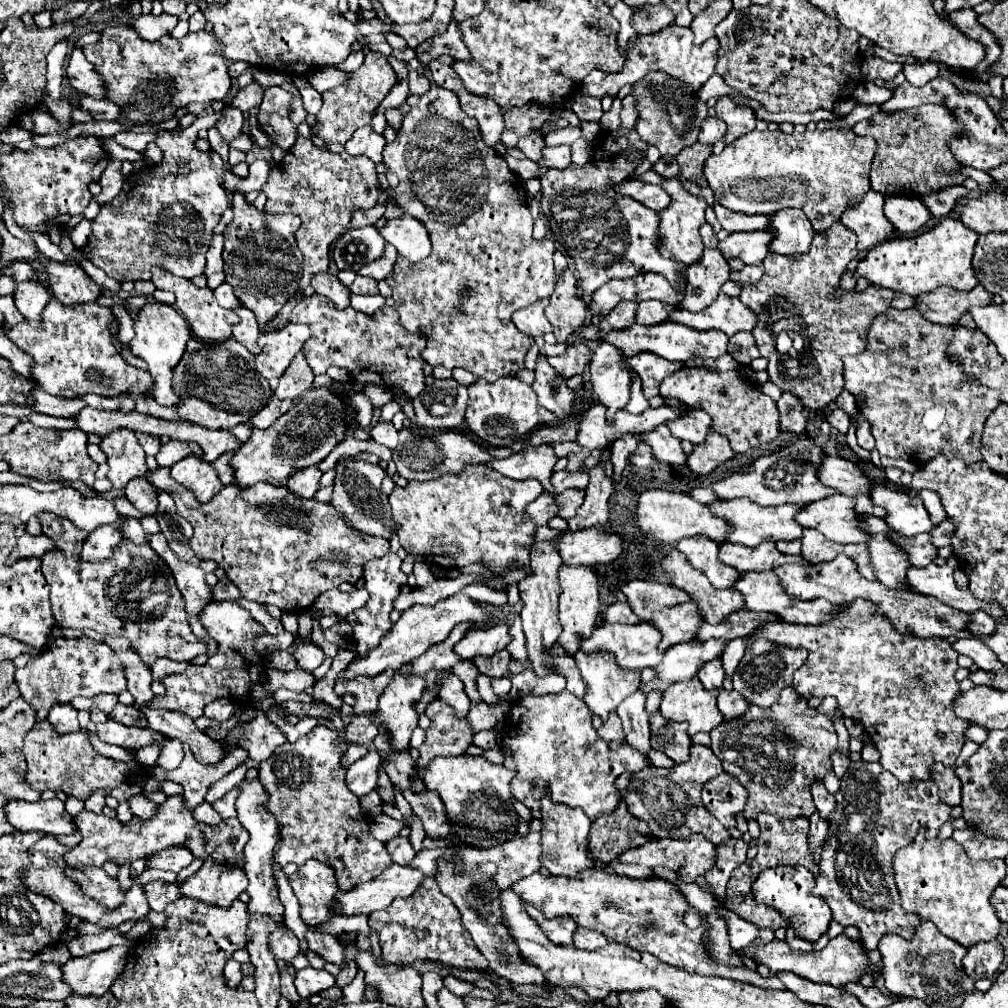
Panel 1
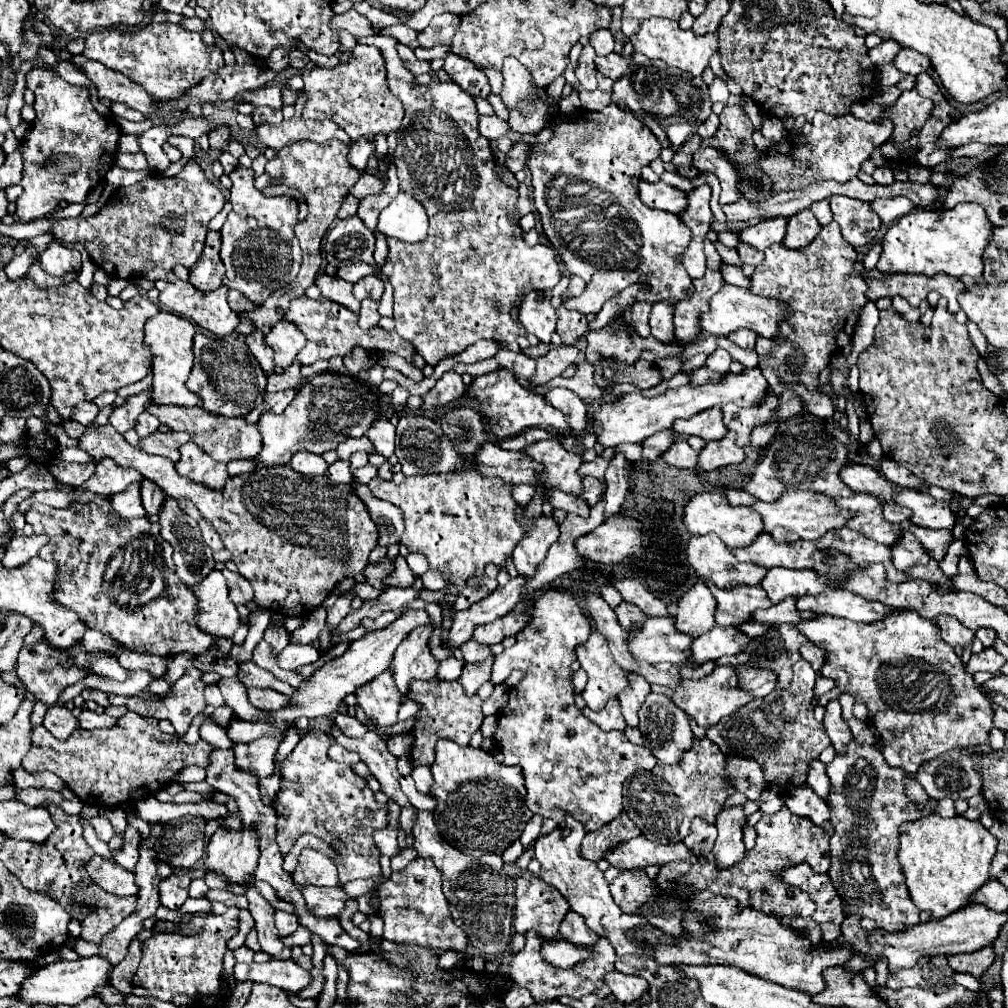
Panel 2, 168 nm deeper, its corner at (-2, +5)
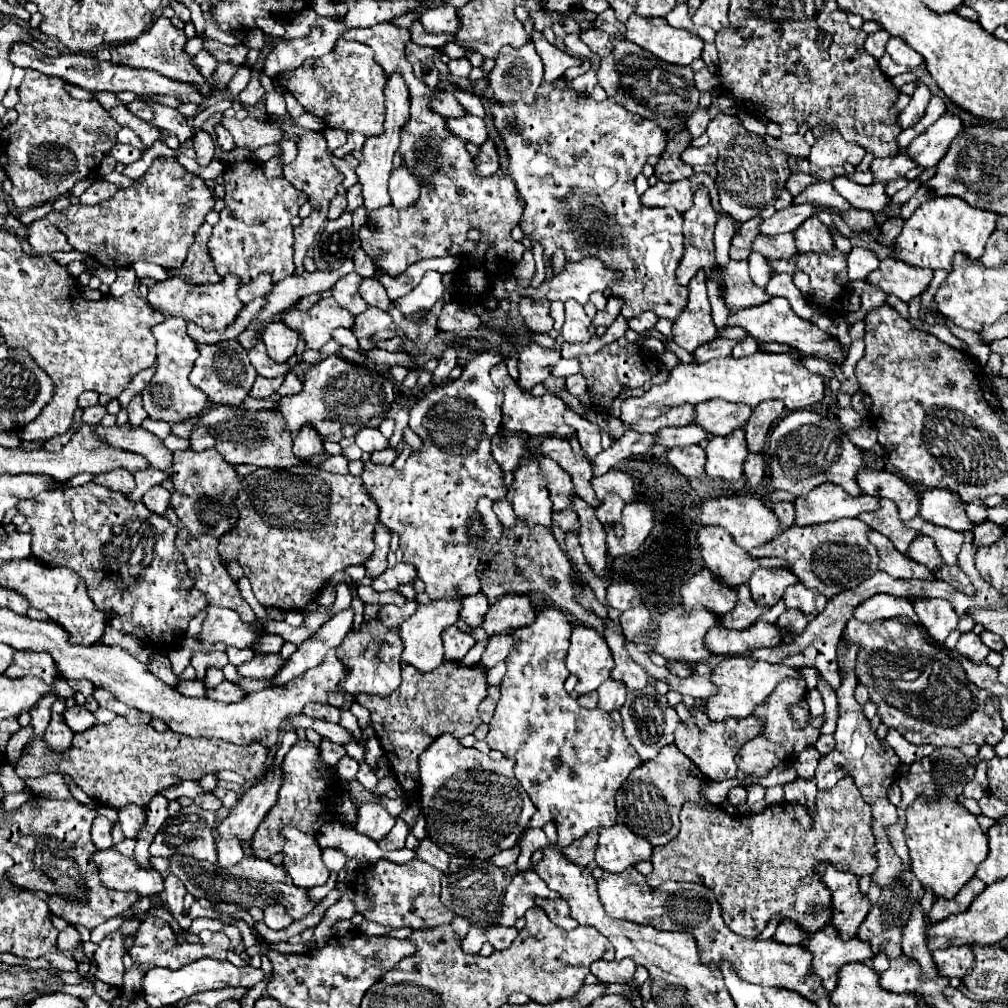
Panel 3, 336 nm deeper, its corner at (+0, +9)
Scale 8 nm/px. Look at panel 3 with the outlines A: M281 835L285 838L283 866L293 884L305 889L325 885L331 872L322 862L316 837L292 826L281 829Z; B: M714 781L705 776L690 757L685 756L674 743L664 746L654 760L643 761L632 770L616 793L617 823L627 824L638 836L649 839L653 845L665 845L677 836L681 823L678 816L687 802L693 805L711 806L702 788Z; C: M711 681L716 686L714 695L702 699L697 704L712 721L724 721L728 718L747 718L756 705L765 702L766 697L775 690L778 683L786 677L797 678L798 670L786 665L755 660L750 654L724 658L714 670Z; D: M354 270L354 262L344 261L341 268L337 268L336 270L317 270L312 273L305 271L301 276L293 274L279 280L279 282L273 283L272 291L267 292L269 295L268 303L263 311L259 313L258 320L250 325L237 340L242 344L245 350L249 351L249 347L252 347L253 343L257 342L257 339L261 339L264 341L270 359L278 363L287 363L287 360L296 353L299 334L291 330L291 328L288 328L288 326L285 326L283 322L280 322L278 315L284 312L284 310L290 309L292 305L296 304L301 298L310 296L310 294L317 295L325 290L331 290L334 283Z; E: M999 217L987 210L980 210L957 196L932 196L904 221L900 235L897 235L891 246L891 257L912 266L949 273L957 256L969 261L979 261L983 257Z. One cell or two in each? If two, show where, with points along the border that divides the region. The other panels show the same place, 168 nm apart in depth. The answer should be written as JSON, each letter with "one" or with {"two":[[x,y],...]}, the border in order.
{"A":"one","B":"one","C":"one","D":{"two":[[277,318],[273,318],[262,328],[258,335],[259,338]]},"E":"one"}

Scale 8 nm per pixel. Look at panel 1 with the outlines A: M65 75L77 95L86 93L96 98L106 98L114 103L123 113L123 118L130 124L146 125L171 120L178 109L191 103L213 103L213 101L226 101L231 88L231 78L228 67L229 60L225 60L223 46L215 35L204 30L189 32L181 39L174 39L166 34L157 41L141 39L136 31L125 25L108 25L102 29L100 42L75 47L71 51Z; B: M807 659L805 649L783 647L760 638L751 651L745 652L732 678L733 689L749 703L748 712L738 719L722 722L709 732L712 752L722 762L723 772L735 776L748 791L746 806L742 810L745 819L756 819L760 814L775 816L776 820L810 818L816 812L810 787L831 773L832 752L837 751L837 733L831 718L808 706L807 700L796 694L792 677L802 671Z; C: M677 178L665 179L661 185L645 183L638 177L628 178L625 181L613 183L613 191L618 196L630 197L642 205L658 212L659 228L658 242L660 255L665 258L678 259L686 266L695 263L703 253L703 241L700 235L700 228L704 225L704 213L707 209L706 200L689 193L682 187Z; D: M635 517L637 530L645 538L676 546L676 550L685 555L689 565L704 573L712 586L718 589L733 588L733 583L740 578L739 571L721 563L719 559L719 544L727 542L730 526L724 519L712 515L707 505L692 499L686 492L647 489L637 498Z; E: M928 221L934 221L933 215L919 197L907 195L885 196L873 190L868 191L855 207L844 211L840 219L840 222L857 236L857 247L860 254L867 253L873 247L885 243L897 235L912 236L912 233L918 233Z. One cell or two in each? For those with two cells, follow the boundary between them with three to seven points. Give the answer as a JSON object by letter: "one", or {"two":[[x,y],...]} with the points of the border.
{"A":{"two":[[81,48],[83,55],[103,82],[106,97]]},"B":{"two":[[791,685],[787,686],[768,708],[762,708],[757,705],[750,707]]},"C":{"two":[[661,185],[670,197],[670,201],[658,212]]},"D":{"two":[[719,543],[705,535],[696,534],[681,538],[675,545]]},"E":{"two":[[885,196],[883,212],[897,234]]}}

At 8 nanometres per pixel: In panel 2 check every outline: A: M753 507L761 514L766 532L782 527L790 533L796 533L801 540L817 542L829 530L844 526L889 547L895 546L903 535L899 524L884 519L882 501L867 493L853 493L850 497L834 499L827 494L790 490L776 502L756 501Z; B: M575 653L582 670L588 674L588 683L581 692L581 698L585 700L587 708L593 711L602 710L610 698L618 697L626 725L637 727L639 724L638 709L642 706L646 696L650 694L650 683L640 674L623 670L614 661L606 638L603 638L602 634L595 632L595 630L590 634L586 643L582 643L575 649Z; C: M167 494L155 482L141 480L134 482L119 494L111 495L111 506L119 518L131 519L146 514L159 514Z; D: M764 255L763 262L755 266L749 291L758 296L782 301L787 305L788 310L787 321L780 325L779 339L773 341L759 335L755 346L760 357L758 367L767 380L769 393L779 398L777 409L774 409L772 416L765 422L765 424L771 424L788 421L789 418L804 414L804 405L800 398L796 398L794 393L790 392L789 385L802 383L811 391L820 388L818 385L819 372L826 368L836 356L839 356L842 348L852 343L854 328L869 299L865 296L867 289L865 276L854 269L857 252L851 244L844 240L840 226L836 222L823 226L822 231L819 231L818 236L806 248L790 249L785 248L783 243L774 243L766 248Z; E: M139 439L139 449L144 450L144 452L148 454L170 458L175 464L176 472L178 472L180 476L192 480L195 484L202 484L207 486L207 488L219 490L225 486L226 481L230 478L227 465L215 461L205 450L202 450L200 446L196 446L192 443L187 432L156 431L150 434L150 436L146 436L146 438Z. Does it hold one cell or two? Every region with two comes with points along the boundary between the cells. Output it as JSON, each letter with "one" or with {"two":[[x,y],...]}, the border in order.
{"A":{"two":[[836,499],[835,501],[843,508],[850,509],[855,514],[844,525]]},"B":{"two":[[627,671],[628,683],[616,696]]},"C":{"two":[[141,481],[139,488],[140,499],[143,509],[147,513]]},"D":"one","E":{"two":[[189,441],[179,449],[180,455],[175,464]]}}

